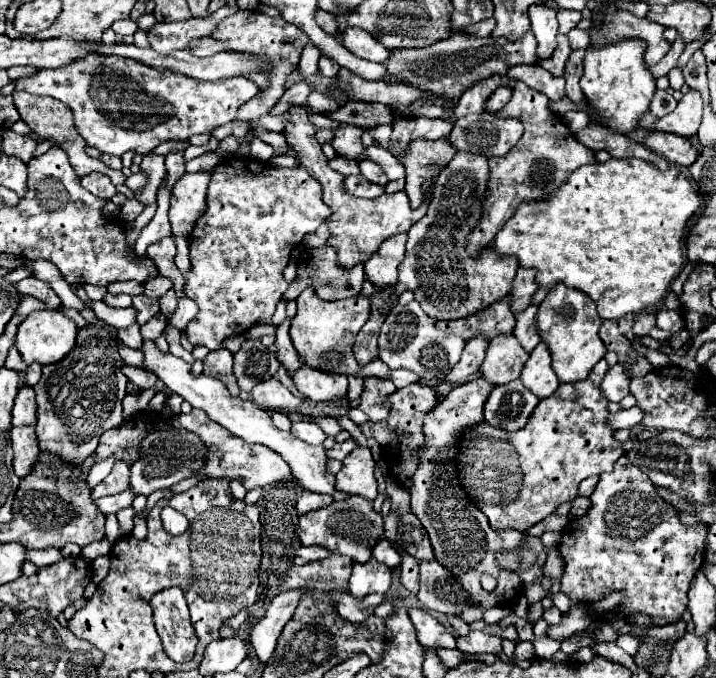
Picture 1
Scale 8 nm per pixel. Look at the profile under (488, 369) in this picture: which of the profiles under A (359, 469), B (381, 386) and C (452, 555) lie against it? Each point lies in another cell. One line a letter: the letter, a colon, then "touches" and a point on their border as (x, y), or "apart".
A: apart
B: apart
C: touches (487, 381)

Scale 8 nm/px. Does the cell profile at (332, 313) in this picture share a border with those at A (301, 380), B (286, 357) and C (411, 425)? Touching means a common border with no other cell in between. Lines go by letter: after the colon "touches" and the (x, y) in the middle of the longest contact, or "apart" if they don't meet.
A: touches (323, 371)
B: touches (293, 344)
C: touches (408, 385)

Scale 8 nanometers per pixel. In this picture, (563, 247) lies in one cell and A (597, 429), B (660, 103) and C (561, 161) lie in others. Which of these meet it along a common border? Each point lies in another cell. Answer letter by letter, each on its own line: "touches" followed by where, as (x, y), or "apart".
A: apart
B: apart
C: touches (539, 200)

